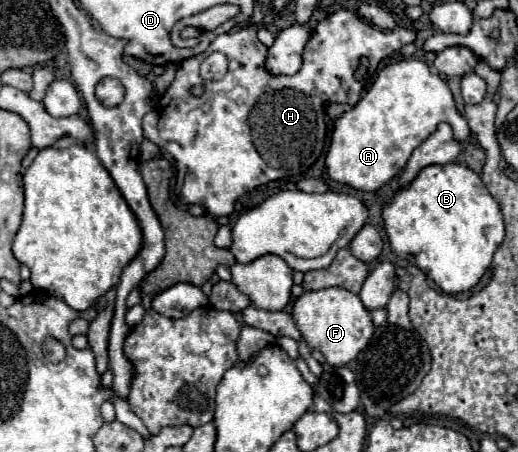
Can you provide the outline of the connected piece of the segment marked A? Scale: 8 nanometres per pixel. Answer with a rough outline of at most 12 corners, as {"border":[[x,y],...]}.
{"border":[[421,60],[379,70],[333,122],[331,180],[373,192],[439,122],[469,138]]}

